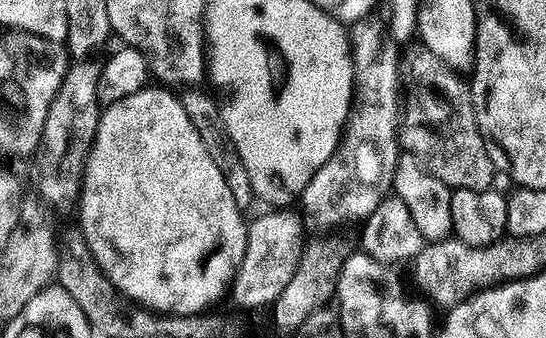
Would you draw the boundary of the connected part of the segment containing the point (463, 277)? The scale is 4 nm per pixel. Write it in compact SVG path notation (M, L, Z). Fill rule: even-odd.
M456 239L434 241L426 244L424 251L415 258L413 273L426 293L424 296L434 306L450 307L481 289L491 289L495 285L530 276L529 249L525 245L528 244L519 239L502 239L483 247L471 247Z

